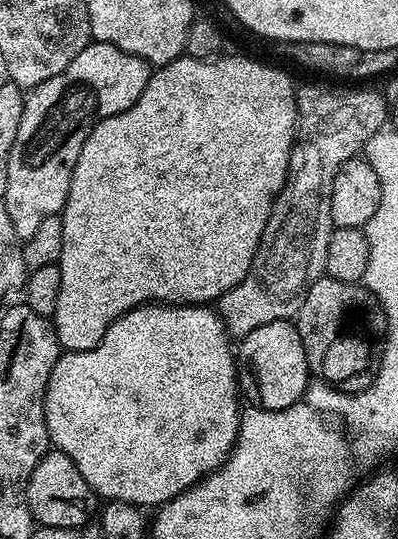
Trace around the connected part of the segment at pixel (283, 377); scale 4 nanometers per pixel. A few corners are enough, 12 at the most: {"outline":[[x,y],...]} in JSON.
{"outline":[[285,318],[236,346],[241,393],[283,410],[312,382],[304,340]]}

